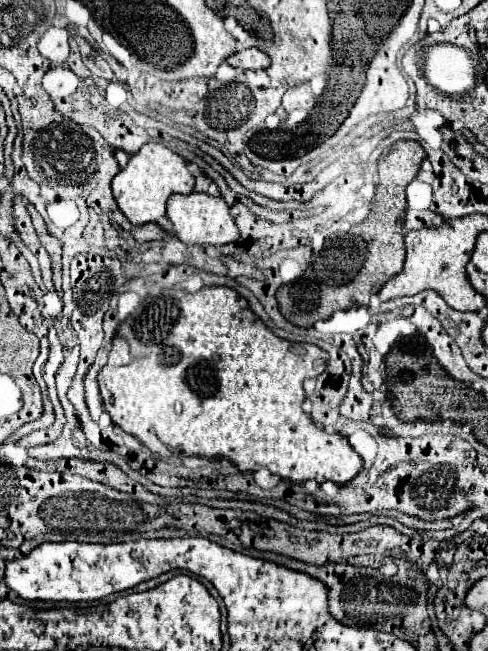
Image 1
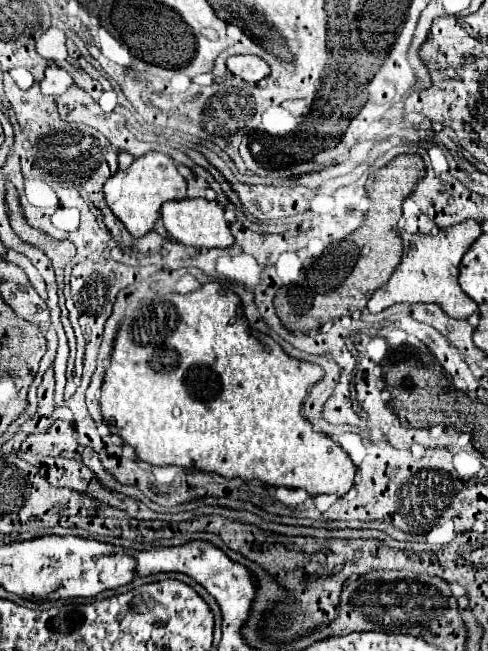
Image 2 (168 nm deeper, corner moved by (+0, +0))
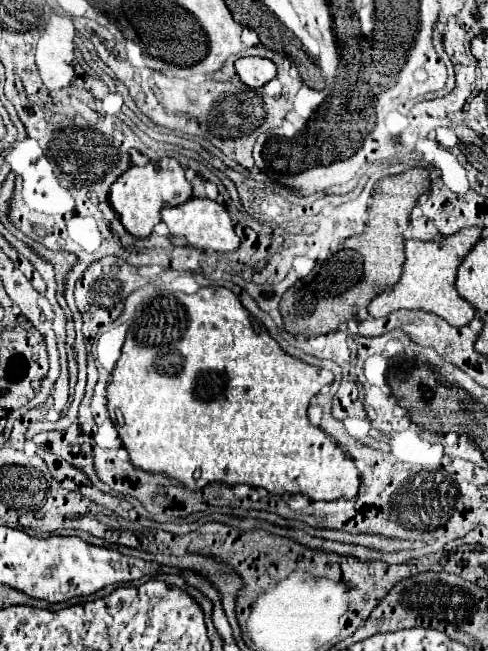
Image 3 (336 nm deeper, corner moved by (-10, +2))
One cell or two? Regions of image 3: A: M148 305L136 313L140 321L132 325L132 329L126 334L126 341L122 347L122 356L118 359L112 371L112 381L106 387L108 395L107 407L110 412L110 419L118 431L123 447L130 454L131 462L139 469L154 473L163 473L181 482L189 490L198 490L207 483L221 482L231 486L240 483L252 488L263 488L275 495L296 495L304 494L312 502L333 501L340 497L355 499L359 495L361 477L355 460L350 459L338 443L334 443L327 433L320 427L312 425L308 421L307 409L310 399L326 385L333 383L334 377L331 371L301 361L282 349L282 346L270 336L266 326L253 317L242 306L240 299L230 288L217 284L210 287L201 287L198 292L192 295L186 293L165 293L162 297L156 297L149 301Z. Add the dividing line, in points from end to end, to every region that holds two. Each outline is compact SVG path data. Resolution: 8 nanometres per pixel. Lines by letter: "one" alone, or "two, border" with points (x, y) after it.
A: one

